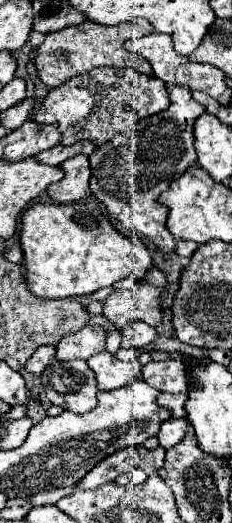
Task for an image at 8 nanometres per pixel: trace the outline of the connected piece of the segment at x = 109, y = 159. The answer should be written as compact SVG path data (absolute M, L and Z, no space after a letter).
M168 85L168 91L172 91L172 107L168 107L168 111L144 119L144 123L138 125L140 129L136 129L130 137L116 135L112 141L96 147L96 151L90 155L90 167L92 167L90 189L92 189L94 197L106 205L108 213L118 223L122 223L122 227L132 231L136 237L144 235L150 243L154 243L158 247L158 251L164 253L164 259L170 259L170 255L174 253L176 241L172 239L168 229L164 229L164 219L168 215L168 211L166 211L168 207L162 207L156 199L160 197L162 191L166 191L166 187L168 187L168 183L172 183L172 179L178 179L186 169L196 165L192 131L194 131L194 121L204 113L204 107L200 107L200 103L196 103L192 99L190 89Z

